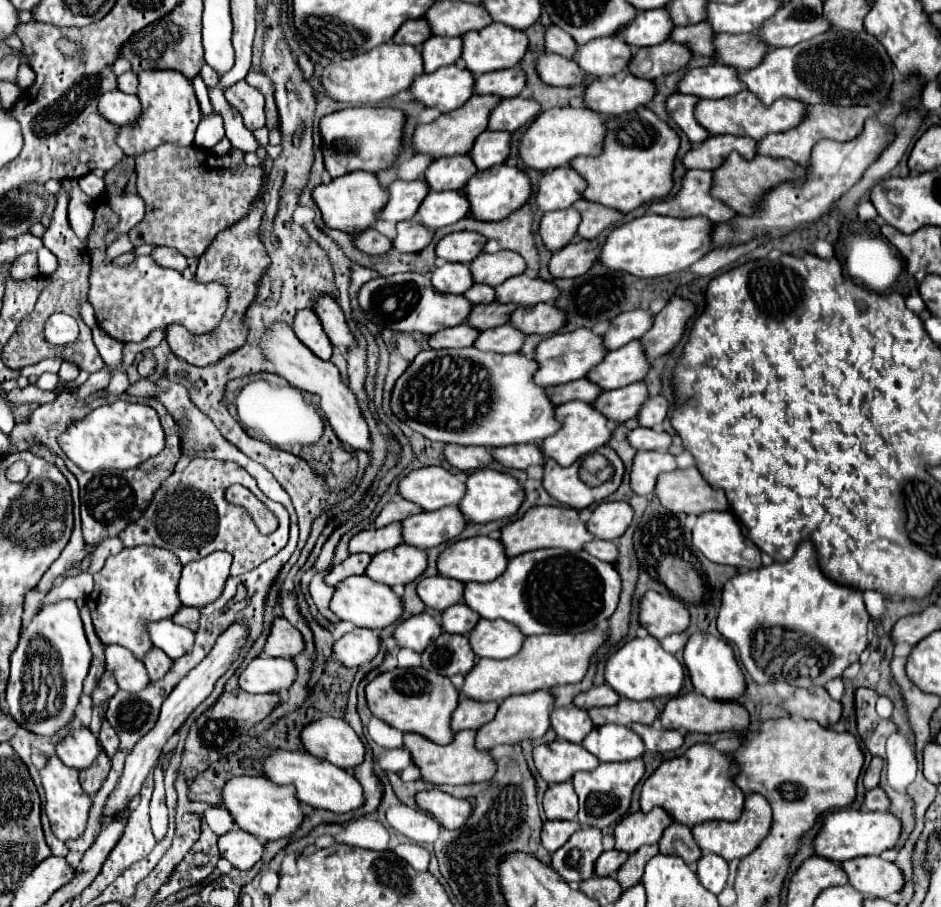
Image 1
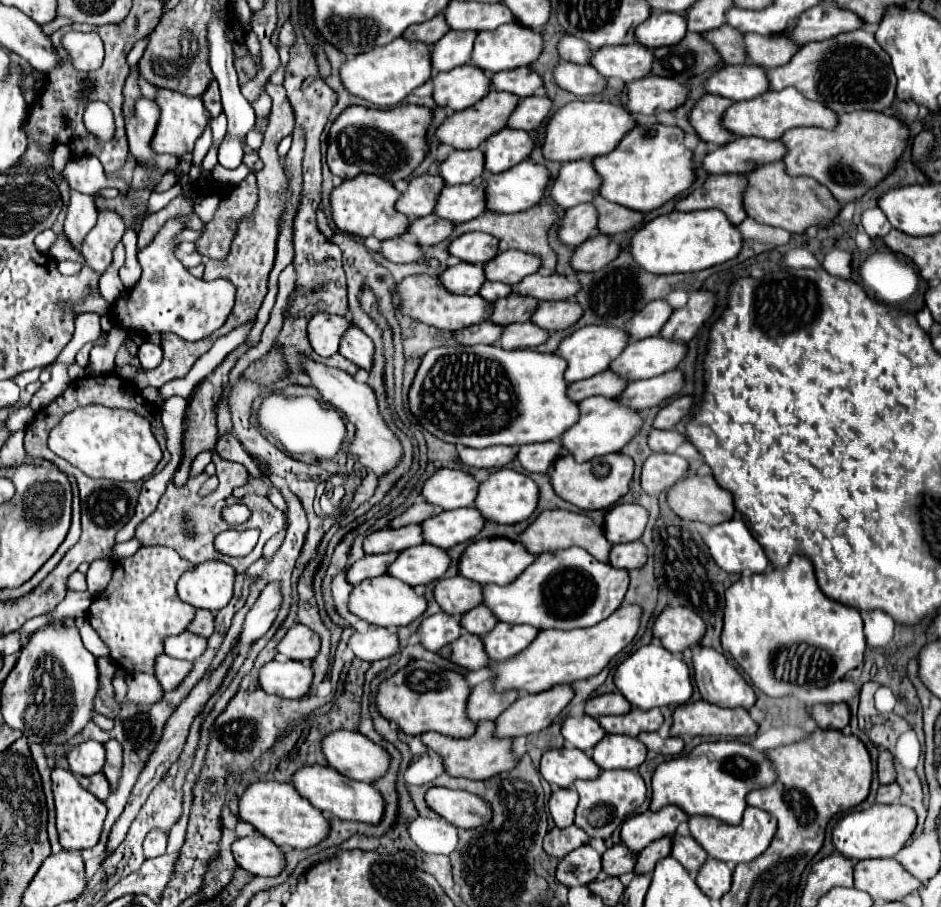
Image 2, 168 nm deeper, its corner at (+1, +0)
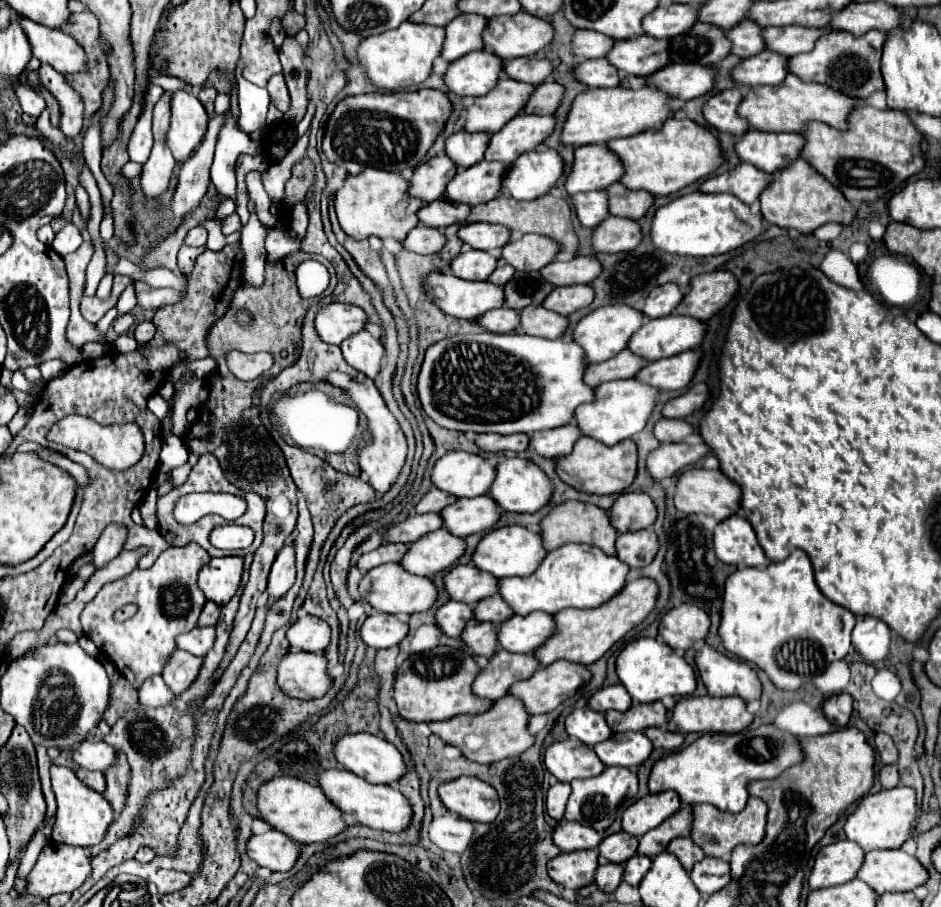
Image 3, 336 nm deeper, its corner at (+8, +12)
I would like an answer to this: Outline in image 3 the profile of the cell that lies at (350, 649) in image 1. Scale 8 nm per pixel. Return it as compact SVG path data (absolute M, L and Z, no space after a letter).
M375 613L367 617L361 627L361 639L373 649L387 649L399 645L407 633L409 625L387 613Z

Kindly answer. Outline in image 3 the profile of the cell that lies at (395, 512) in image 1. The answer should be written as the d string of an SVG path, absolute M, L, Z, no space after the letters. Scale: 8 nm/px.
M431 489L415 507L415 513L441 513L447 505L455 503L457 497L451 497L449 493L441 489Z

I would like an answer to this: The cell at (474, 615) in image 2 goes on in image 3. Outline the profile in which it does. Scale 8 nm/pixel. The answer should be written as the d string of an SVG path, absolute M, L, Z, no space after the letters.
M499 595L487 597L487 599L479 601L477 607L475 607L475 619L477 621L489 621L489 623L495 623L495 625L507 621L513 615L515 613L509 609L509 605Z

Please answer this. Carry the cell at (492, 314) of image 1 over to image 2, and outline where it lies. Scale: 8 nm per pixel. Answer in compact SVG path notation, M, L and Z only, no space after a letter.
M510 293L508 297L492 303L490 321L494 321L496 325L510 325L510 323L518 323L518 321L528 321L530 315L534 313L536 305L538 305L538 301L532 297L522 297L522 295Z

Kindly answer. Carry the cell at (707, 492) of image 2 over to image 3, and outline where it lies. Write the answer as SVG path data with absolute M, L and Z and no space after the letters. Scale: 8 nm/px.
M689 469L677 481L675 507L683 513L713 515L717 521L723 521L723 517L731 517L733 513L741 509L741 487L735 481L731 481L727 475L723 475L721 471Z

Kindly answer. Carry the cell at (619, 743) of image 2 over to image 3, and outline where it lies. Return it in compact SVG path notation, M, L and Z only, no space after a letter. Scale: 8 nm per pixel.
M613 733L593 749L607 767L637 767L651 755L653 745L645 733Z

